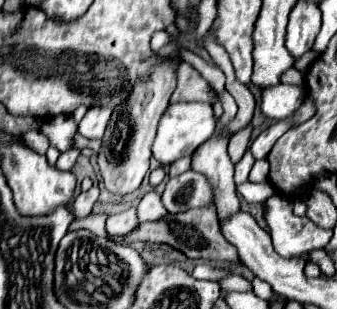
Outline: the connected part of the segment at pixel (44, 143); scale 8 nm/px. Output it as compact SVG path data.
M29 130L29 132L25 132L25 134L21 136L21 140L23 140L25 146L29 146L29 148L31 148L33 152L37 152L37 154L45 154L47 148L49 148L49 140L47 140L39 130Z

